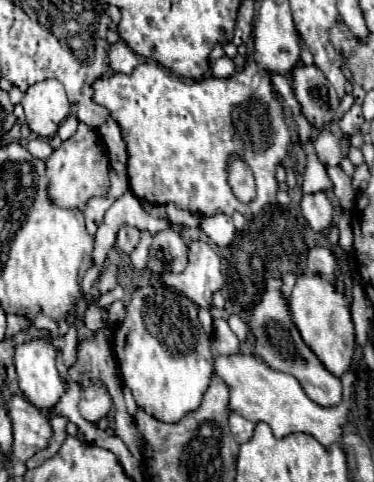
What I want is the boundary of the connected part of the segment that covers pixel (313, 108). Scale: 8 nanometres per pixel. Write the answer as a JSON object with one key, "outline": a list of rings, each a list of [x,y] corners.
{"outline":[[[297,64],[289,76],[293,96],[299,102],[301,112],[309,120],[309,124],[323,128],[333,122],[339,108],[339,98],[323,72],[315,64]]]}

